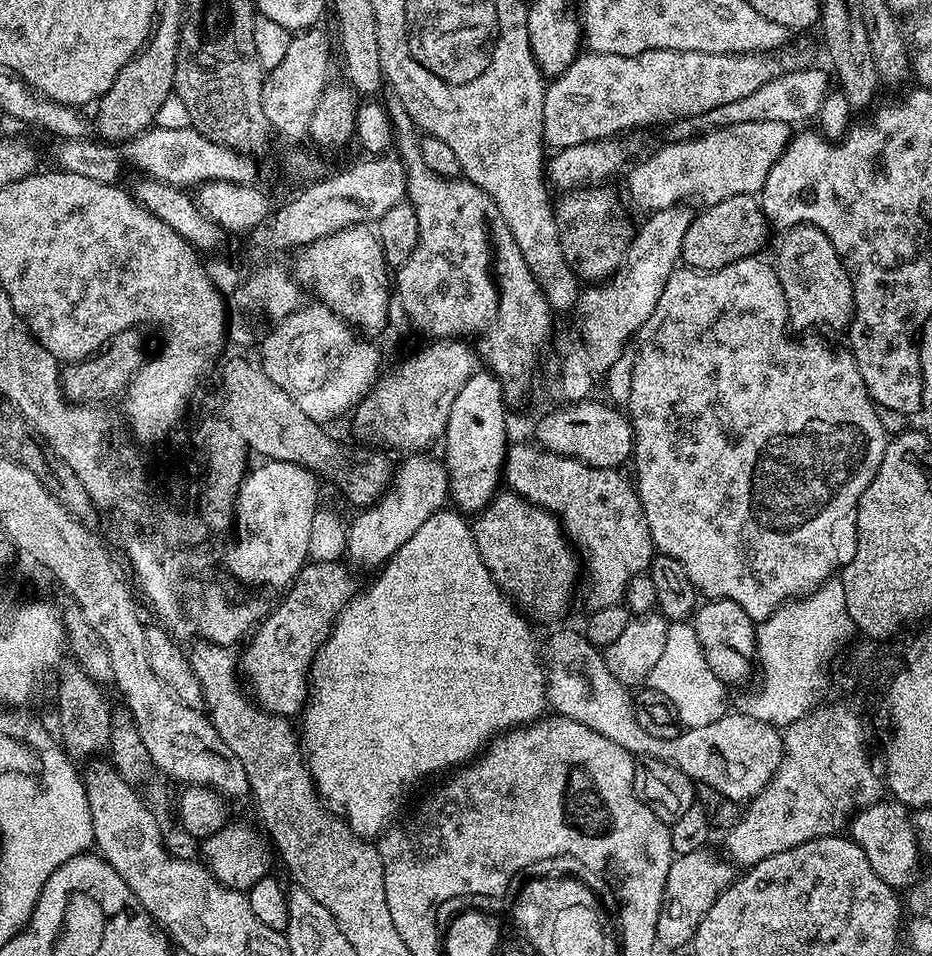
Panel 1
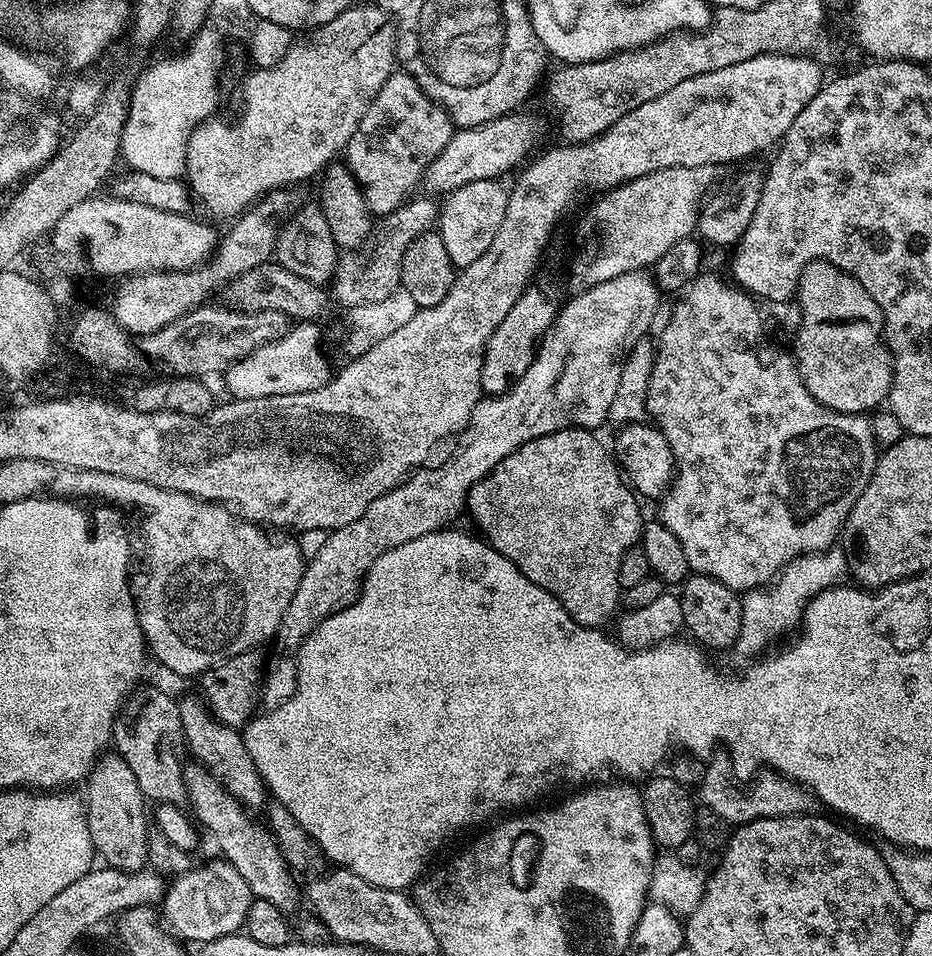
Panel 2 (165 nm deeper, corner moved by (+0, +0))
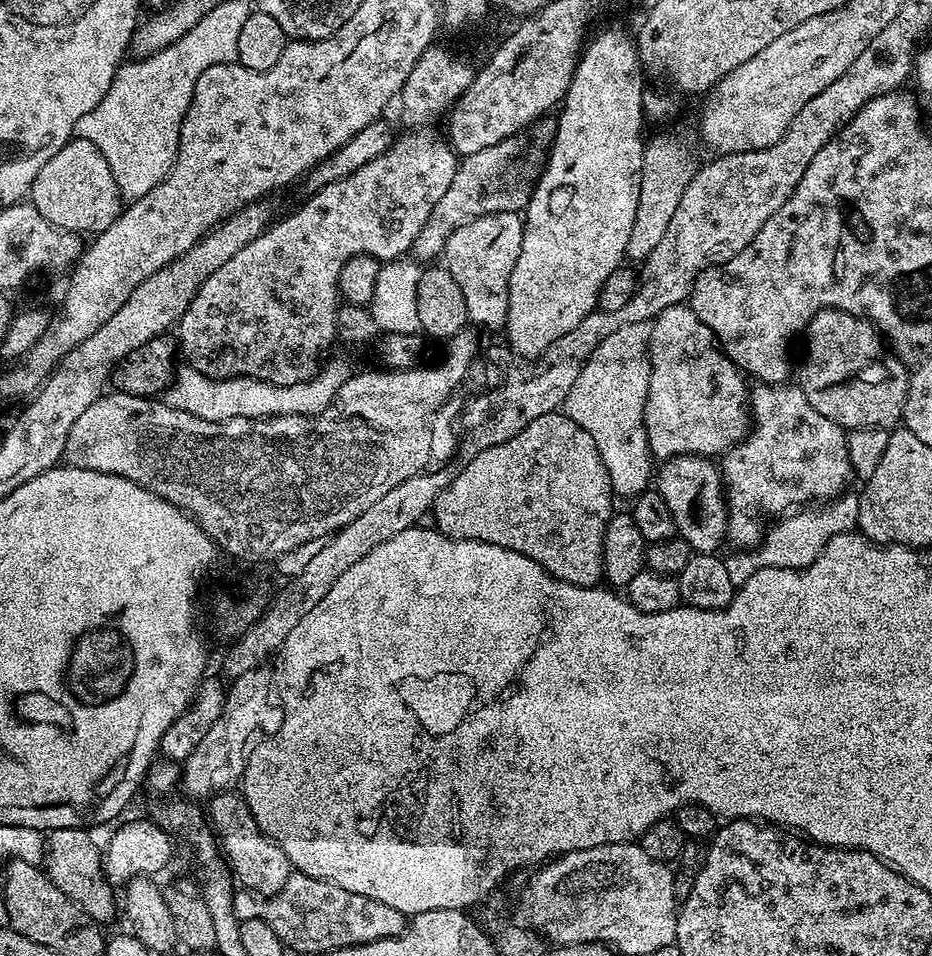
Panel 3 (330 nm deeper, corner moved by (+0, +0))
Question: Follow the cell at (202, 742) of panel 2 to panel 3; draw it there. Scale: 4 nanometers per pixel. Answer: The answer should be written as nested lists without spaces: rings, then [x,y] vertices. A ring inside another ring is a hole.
[[[230,790],[211,797],[208,818],[215,828],[229,869],[239,885],[264,896],[276,895],[292,873],[291,864],[276,841],[269,839],[258,826],[243,797]]]

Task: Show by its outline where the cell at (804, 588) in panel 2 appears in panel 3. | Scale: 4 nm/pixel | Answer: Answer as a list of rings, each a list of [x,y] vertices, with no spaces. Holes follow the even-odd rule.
[[[848,490],[839,496],[833,496],[831,500],[826,500],[817,503],[815,506],[804,506],[801,507],[799,510],[793,511],[791,514],[785,514],[779,517],[779,519],[777,519],[775,523],[773,523],[776,525],[774,525],[773,528],[771,525],[771,527],[769,527],[767,531],[765,531],[760,543],[757,544],[755,548],[733,551],[731,553],[733,556],[730,558],[727,557],[727,559],[724,560],[726,571],[730,573],[730,582],[733,584],[733,586],[739,586],[741,584],[744,584],[746,582],[746,578],[750,578],[750,574],[754,574],[755,572],[757,572],[758,570],[762,570],[763,568],[805,568],[806,566],[810,566],[810,562],[814,562],[814,558],[818,558],[818,554],[822,554],[822,550],[826,546],[826,542],[830,542],[830,538],[834,538],[834,534],[842,534],[843,532],[850,532],[856,528],[856,523],[858,522],[859,505],[860,505],[859,495],[857,495],[855,491],[852,492],[852,490]]]

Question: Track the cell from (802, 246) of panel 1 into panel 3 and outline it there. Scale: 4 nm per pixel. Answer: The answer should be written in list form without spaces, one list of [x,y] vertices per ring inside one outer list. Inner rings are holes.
[[[823,308],[808,323],[806,337],[808,349],[804,352],[804,365],[799,365],[798,386],[806,394],[810,406],[822,414],[822,418],[830,418],[838,427],[845,430],[854,428],[886,428],[895,429],[904,415],[904,403],[908,397],[908,371],[906,366],[891,347],[875,324],[862,316],[855,316],[837,308]]]

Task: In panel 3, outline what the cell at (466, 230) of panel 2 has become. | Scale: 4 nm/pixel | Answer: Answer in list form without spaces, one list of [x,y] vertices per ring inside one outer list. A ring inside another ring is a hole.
[[[487,212],[458,226],[446,242],[443,263],[462,289],[468,319],[473,325],[477,324],[477,329],[504,327],[510,306],[510,274],[514,274],[514,262],[518,262],[518,254],[522,254],[523,229],[524,217],[520,212]]]

